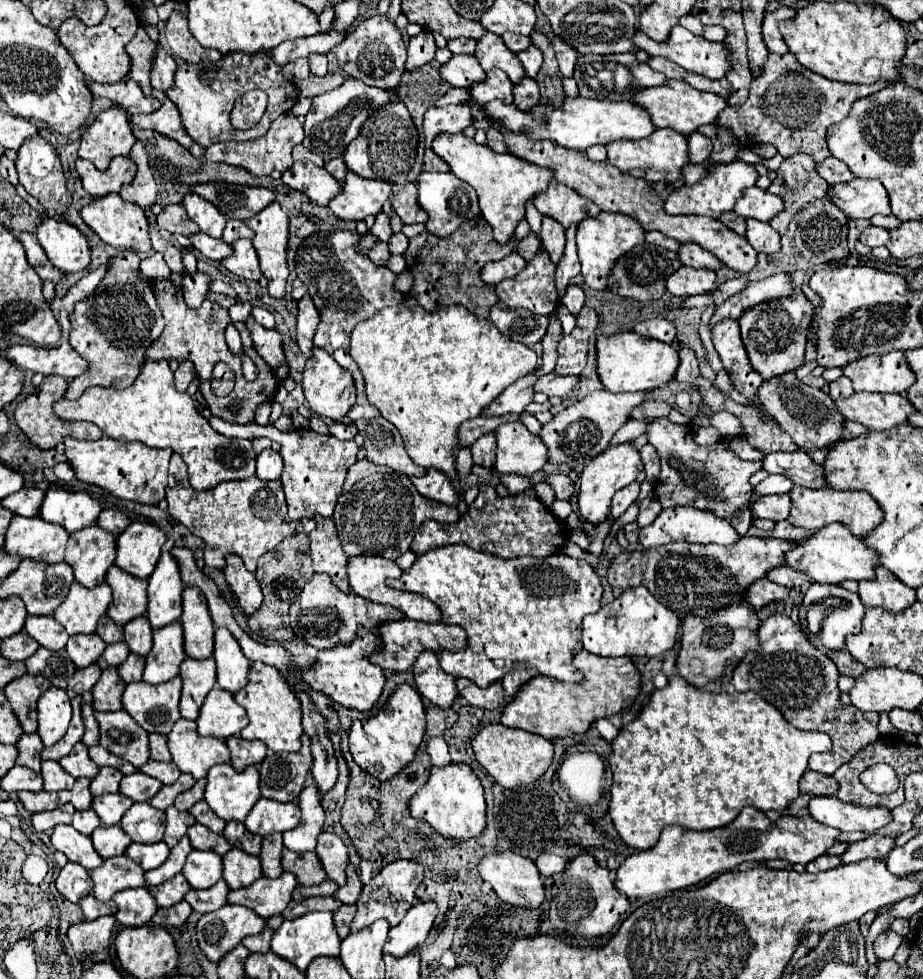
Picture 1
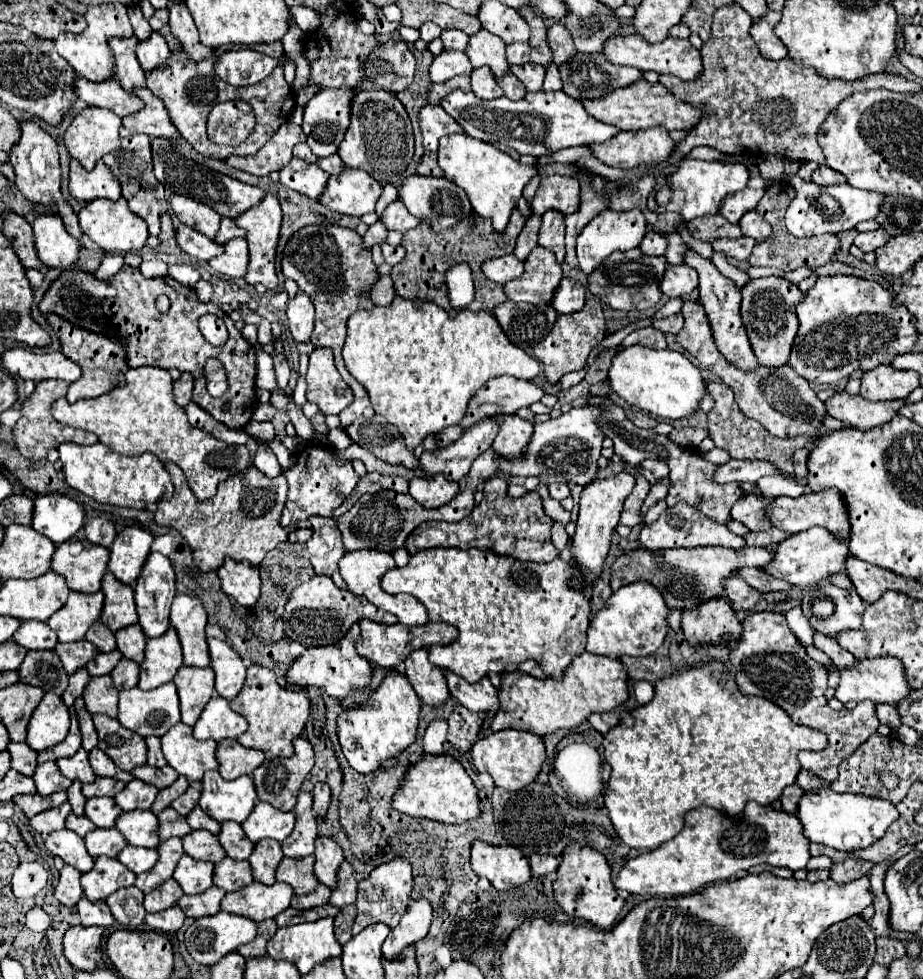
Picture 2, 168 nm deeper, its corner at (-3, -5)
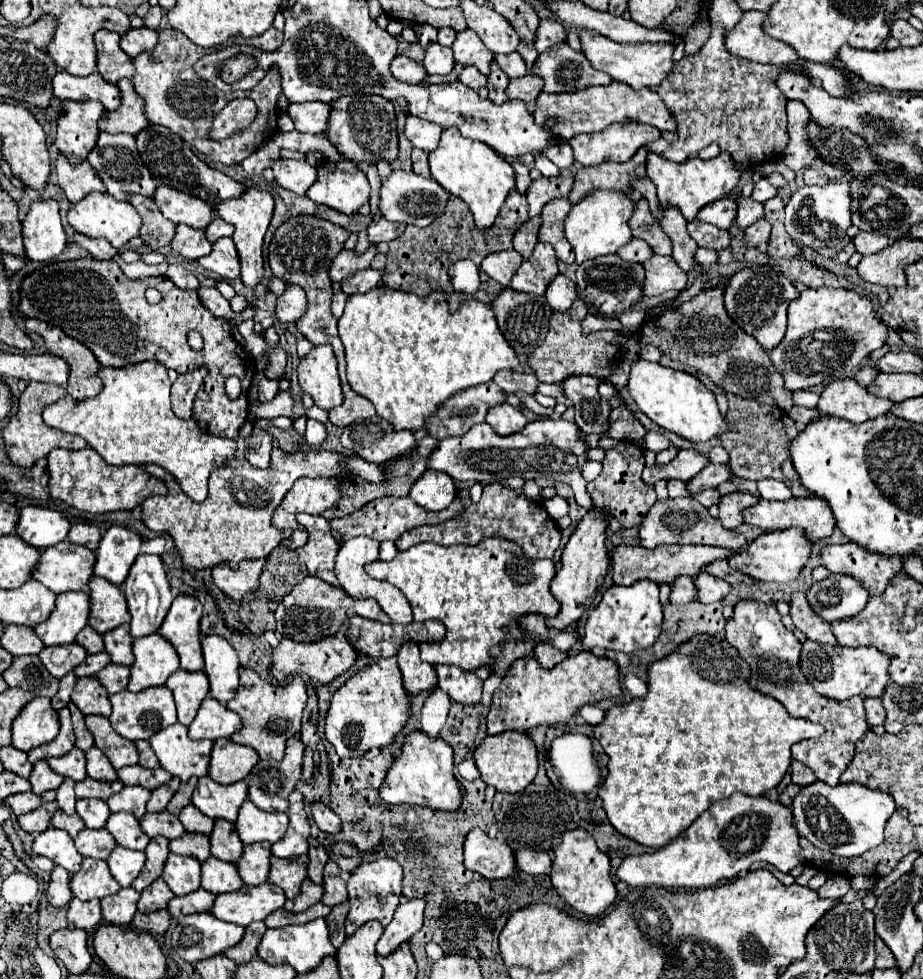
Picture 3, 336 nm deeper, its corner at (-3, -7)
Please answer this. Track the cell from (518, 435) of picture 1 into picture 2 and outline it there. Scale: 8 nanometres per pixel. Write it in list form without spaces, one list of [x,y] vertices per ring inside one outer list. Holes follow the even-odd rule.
[[[495,414],[493,418],[499,424],[493,450],[505,458],[521,458],[529,444],[529,436],[533,434],[533,422],[519,418],[517,414]]]

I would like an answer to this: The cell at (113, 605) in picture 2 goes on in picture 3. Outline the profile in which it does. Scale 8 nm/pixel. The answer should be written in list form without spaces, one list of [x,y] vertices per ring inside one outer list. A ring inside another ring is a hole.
[[[93,576],[91,586],[91,616],[89,626],[101,634],[129,624],[129,608],[125,594],[119,586],[109,584],[105,578]]]

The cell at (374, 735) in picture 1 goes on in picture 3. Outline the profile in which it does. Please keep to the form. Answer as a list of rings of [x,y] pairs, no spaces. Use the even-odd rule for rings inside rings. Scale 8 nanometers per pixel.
[[[397,658],[375,660],[345,682],[331,698],[331,708],[325,720],[325,738],[341,758],[361,758],[371,748],[393,744],[393,738],[405,728],[409,714],[409,694],[403,688],[403,674],[397,666]]]

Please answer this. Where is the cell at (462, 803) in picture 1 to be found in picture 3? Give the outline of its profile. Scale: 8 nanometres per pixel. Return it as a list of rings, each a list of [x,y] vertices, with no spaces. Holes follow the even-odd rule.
[[[413,732],[405,738],[401,756],[393,762],[387,778],[381,786],[381,798],[387,804],[413,804],[443,812],[455,812],[461,808],[463,790],[453,774],[453,750],[451,746],[437,738],[429,740],[423,732]]]

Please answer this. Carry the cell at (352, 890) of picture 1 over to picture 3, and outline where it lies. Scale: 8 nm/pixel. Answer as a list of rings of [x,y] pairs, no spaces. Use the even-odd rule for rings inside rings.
[[[329,860],[325,866],[323,890],[325,890],[325,896],[321,898],[321,902],[327,906],[337,906],[347,900],[347,884],[341,878],[341,870],[333,860]]]

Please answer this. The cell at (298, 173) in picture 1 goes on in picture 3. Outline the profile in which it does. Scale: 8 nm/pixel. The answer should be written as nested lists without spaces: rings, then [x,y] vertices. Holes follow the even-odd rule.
[[[281,158],[281,160],[277,160],[277,164],[273,164],[273,174],[281,188],[291,190],[299,196],[305,196],[305,192],[317,180],[317,168],[307,164],[305,160]]]

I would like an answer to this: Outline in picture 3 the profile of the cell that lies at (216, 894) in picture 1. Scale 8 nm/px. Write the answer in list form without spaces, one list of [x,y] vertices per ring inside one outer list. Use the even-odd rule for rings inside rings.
[[[199,888],[199,892],[191,892],[189,896],[173,898],[167,910],[173,918],[181,918],[197,912],[209,912],[213,908],[213,902],[215,902],[215,894]]]

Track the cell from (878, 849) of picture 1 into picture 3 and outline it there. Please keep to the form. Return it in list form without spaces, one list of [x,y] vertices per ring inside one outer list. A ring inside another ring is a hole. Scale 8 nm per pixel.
[[[831,876],[827,884],[819,888],[821,898],[843,898],[851,890],[851,878],[847,876]]]

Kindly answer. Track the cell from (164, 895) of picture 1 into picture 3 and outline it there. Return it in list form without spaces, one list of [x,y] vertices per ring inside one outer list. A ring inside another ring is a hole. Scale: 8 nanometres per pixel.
[[[157,878],[149,888],[145,888],[143,892],[141,892],[141,900],[139,900],[139,904],[137,904],[137,908],[141,910],[141,912],[157,912],[157,910],[163,910],[163,908],[167,908],[167,904],[169,904],[169,900],[173,898],[175,894],[167,888],[167,884],[165,884],[165,880],[163,878]]]

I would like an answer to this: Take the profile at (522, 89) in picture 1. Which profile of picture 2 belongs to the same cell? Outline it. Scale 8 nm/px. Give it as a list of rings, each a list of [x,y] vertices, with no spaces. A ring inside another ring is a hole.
[[[505,74],[505,76],[497,78],[497,84],[503,88],[503,94],[509,100],[519,100],[525,96],[525,86],[521,86],[521,82],[517,78],[513,78],[513,74]]]

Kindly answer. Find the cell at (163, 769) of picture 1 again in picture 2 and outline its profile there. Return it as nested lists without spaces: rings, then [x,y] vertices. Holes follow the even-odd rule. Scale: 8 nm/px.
[[[145,764],[145,766],[133,768],[133,770],[131,770],[131,774],[133,774],[137,780],[143,780],[143,782],[147,782],[147,784],[157,786],[159,790],[161,790],[161,788],[171,786],[171,782],[173,782],[173,780],[177,780],[177,772],[175,772],[171,766],[153,768],[153,766]]]

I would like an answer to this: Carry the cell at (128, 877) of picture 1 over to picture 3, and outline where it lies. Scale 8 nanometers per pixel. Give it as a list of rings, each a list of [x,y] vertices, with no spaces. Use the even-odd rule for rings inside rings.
[[[85,858],[83,868],[77,874],[73,874],[73,878],[71,878],[71,892],[79,900],[105,898],[119,890],[121,890],[121,886],[109,872],[109,866],[105,860]]]

